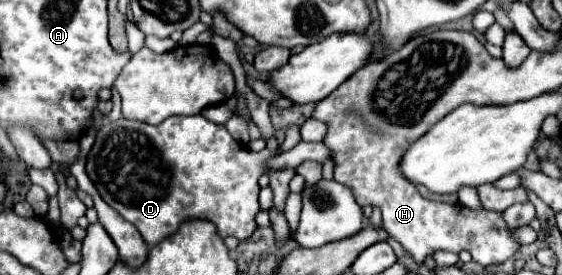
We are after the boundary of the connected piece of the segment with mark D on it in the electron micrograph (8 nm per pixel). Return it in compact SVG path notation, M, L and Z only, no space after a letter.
M201 114L195 116L171 116L157 126L137 120L107 122L97 132L97 140L87 154L87 174L101 198L117 210L127 222L131 222L149 246L159 244L167 236L175 234L187 220L209 220L215 224L221 238L235 236L247 240L257 224L255 214L259 212L259 176L265 174L265 162L275 156L267 148L251 152L241 148L225 126L207 120Z

